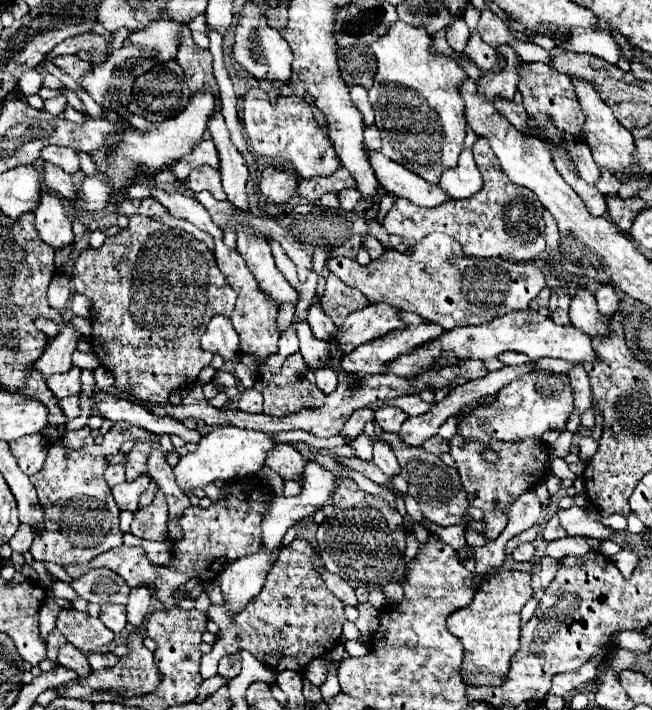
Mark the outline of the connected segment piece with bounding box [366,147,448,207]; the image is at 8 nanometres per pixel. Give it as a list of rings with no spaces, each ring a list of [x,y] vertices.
[[[366,147],[366,153],[368,153],[368,161],[374,169],[378,183],[386,191],[390,191],[398,197],[410,199],[412,203],[416,203],[420,207],[432,207],[432,205],[440,205],[440,203],[448,201],[448,195],[438,185],[432,185],[432,183],[424,181],[422,177],[418,177],[416,173],[410,173],[400,163],[386,159],[380,151]]]

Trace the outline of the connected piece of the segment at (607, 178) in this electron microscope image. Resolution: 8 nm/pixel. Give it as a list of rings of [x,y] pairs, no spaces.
[[[602,169],[602,175],[600,175],[598,183],[596,183],[596,189],[598,189],[600,193],[604,193],[604,195],[612,195],[612,193],[618,193],[620,185],[622,185],[622,183],[616,181],[616,175],[608,173],[608,169]]]

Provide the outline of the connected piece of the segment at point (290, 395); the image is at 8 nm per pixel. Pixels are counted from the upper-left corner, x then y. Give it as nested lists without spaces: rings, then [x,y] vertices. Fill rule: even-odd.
[[[296,353],[294,357],[288,357],[278,375],[272,375],[270,371],[260,369],[256,379],[258,379],[256,389],[264,395],[264,415],[268,415],[268,417],[282,419],[290,413],[296,413],[298,409],[304,409],[304,407],[306,409],[316,409],[316,407],[324,405],[326,395],[316,387],[314,371],[304,363],[300,353]]]

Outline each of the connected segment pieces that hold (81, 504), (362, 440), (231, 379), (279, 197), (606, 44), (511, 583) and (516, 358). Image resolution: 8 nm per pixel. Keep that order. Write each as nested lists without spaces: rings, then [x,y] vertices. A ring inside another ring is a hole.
[[[112,425],[106,435],[104,441],[100,445],[84,445],[80,449],[68,449],[60,443],[50,445],[48,449],[48,457],[44,467],[30,477],[34,489],[38,491],[38,505],[44,511],[44,529],[36,531],[34,535],[34,543],[30,547],[30,553],[36,561],[52,561],[58,565],[70,565],[70,563],[88,563],[90,559],[94,559],[96,555],[110,551],[118,545],[122,545],[122,537],[124,533],[118,527],[118,517],[120,517],[120,509],[110,493],[110,487],[104,481],[104,471],[108,467],[108,457],[118,453],[122,443],[126,439],[136,439],[136,441],[158,441],[156,435],[152,435],[150,431],[142,429],[142,427],[134,427],[134,425]]]
[[[368,423],[366,427],[364,427],[364,433],[362,435],[358,435],[356,439],[354,439],[354,443],[350,445],[352,449],[354,449],[354,453],[356,453],[356,457],[358,459],[372,459],[372,441],[370,441],[370,437],[374,435],[374,423]]]
[[[220,370],[216,372],[212,382],[216,386],[225,387],[239,386],[239,382],[236,380],[233,374]]]
[[[266,167],[264,173],[260,175],[256,193],[264,203],[282,205],[288,203],[288,199],[296,193],[296,187],[298,187],[298,179],[292,177],[292,171]]]
[[[598,31],[596,33],[572,33],[572,41],[568,41],[568,45],[564,45],[566,51],[572,53],[588,53],[588,55],[596,55],[606,59],[608,63],[616,65],[618,63],[618,47],[612,39],[612,35],[608,31]]]
[[[500,569],[498,573],[490,575],[488,581],[478,589],[474,601],[464,607],[456,609],[448,617],[448,631],[456,635],[462,645],[464,645],[464,665],[462,665],[462,679],[470,685],[502,685],[508,671],[510,671],[510,659],[520,647],[520,611],[526,605],[526,601],[532,597],[532,573],[528,571],[510,571],[510,569]]]
[[[512,351],[500,353],[498,359],[500,359],[504,365],[522,365],[522,363],[528,363],[528,361],[530,361],[530,359],[524,357],[522,353],[512,353]]]

